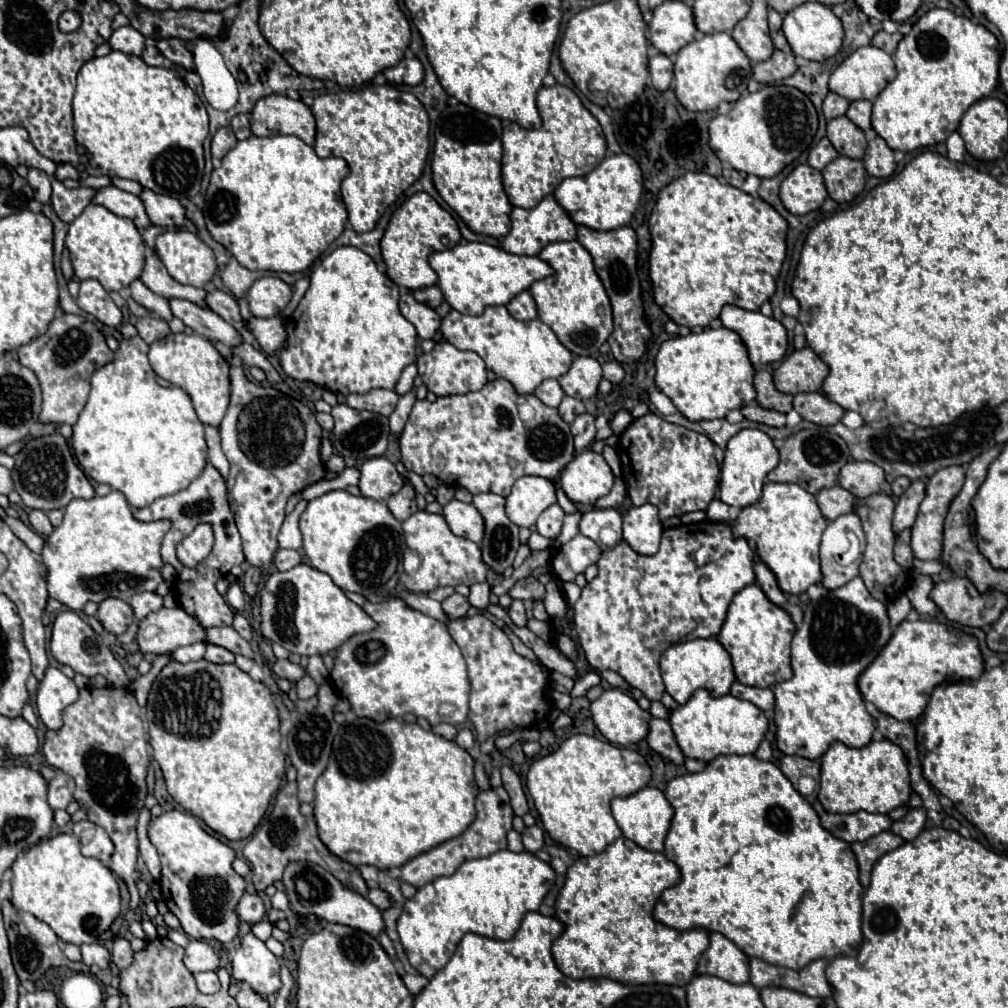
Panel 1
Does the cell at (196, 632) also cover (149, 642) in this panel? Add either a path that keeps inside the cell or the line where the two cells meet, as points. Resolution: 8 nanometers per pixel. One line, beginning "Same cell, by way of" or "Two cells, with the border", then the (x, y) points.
Same cell, by way of (166, 643)

